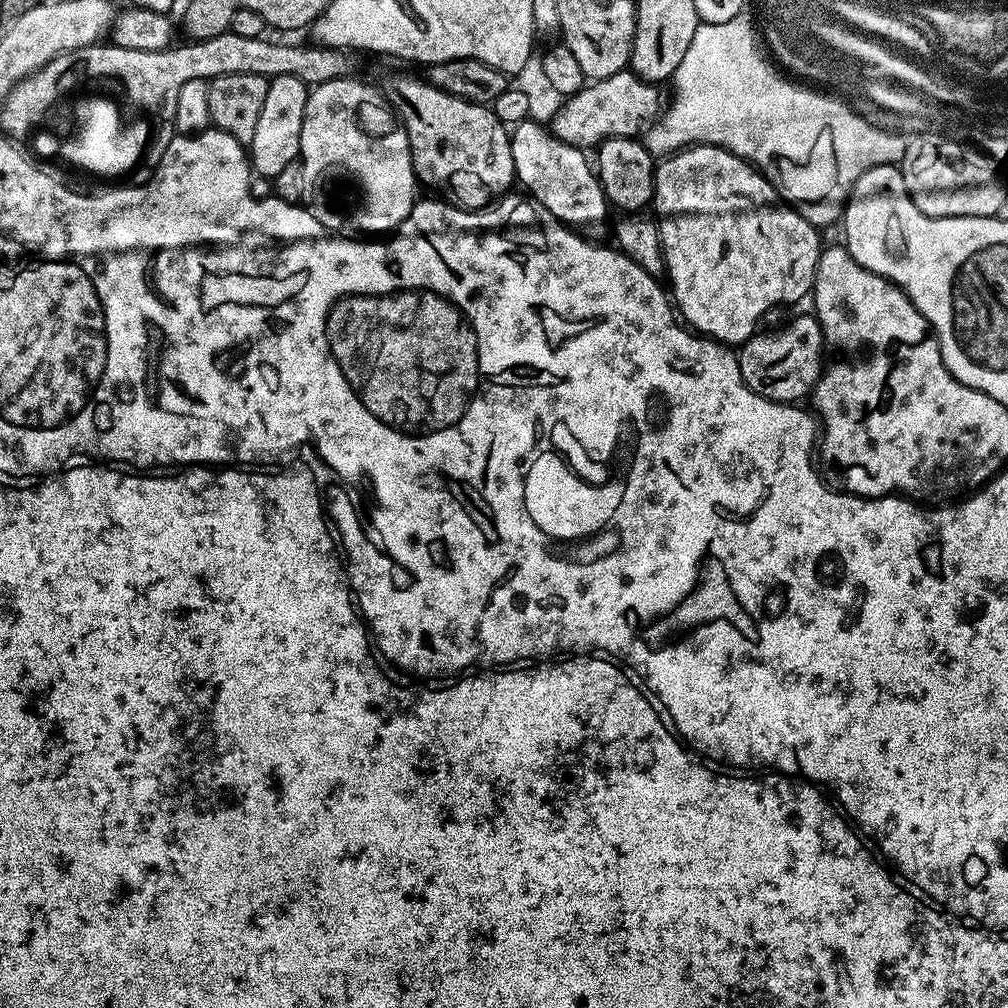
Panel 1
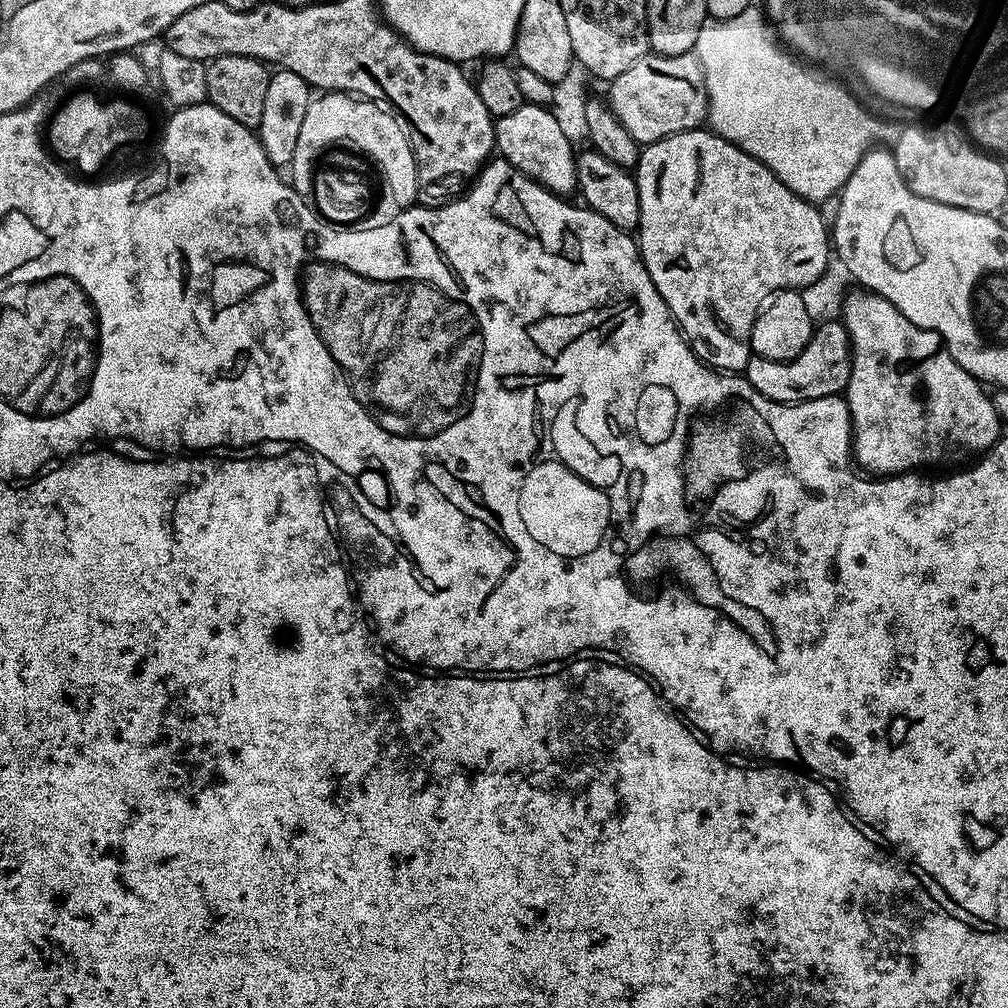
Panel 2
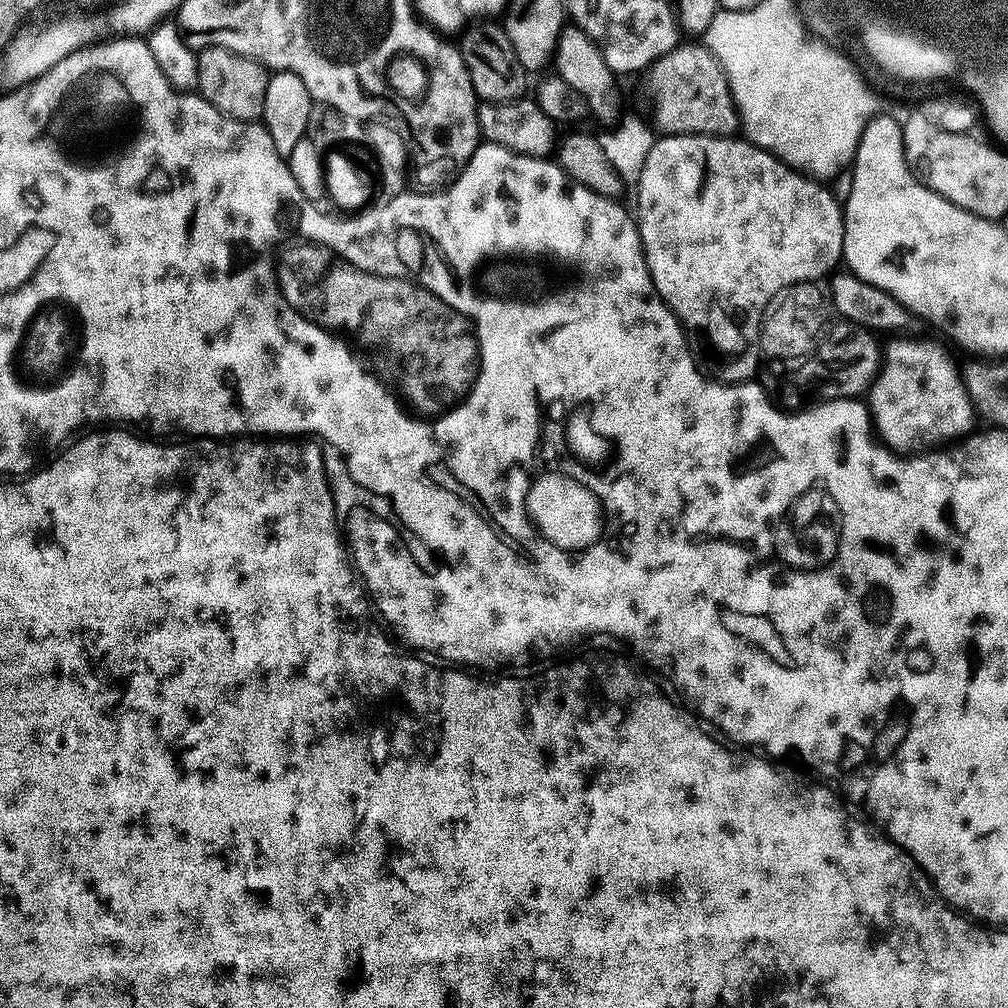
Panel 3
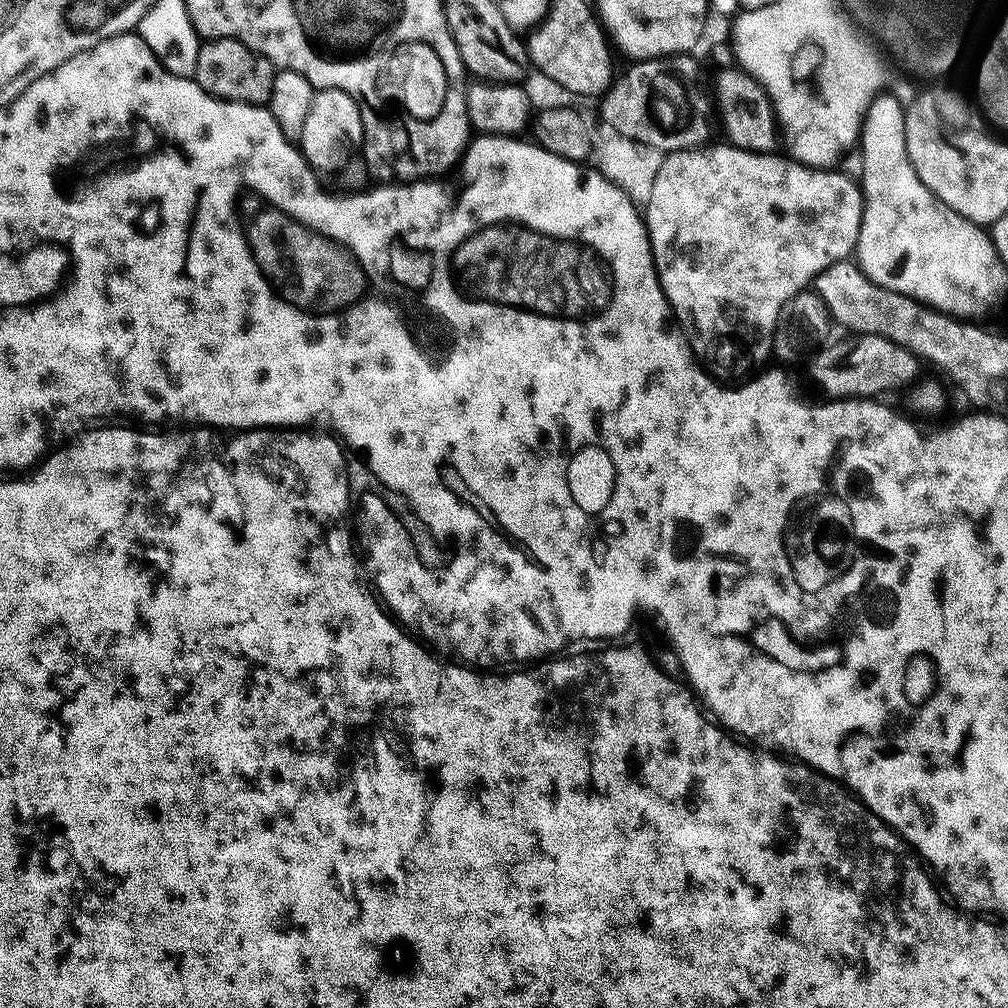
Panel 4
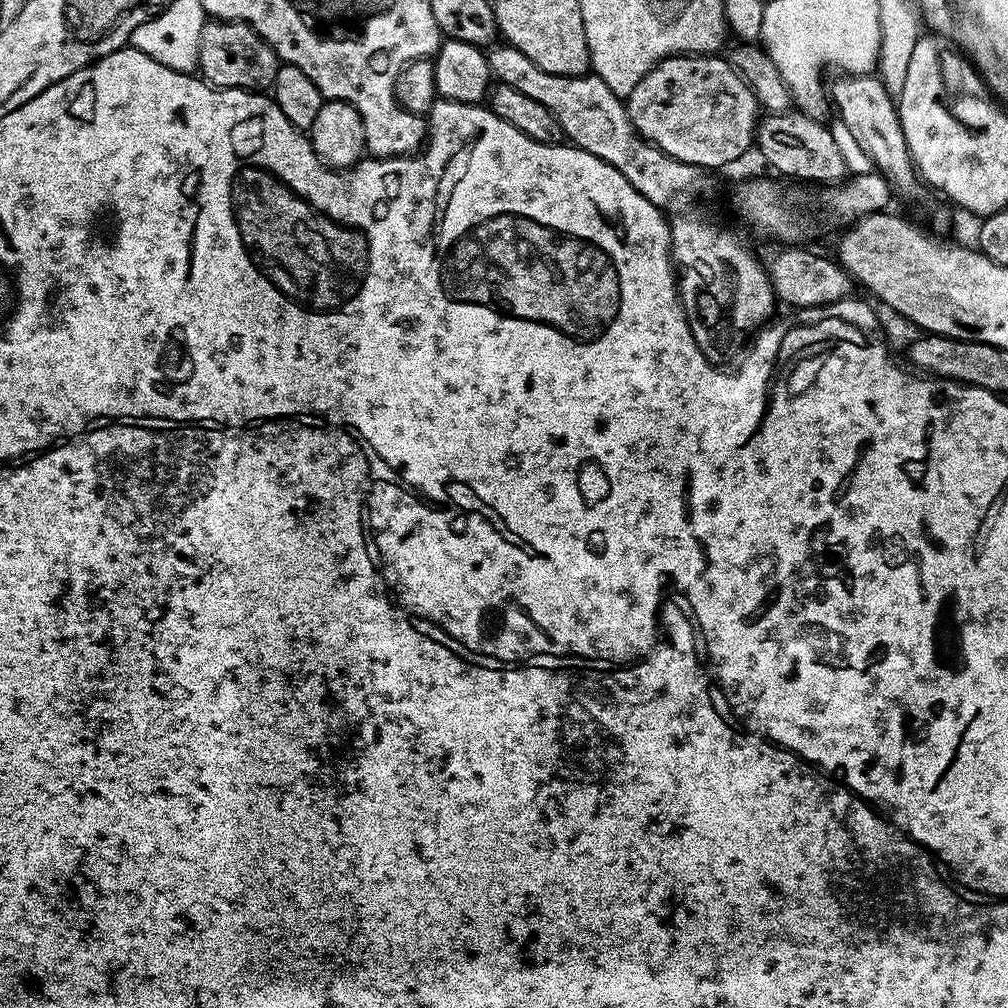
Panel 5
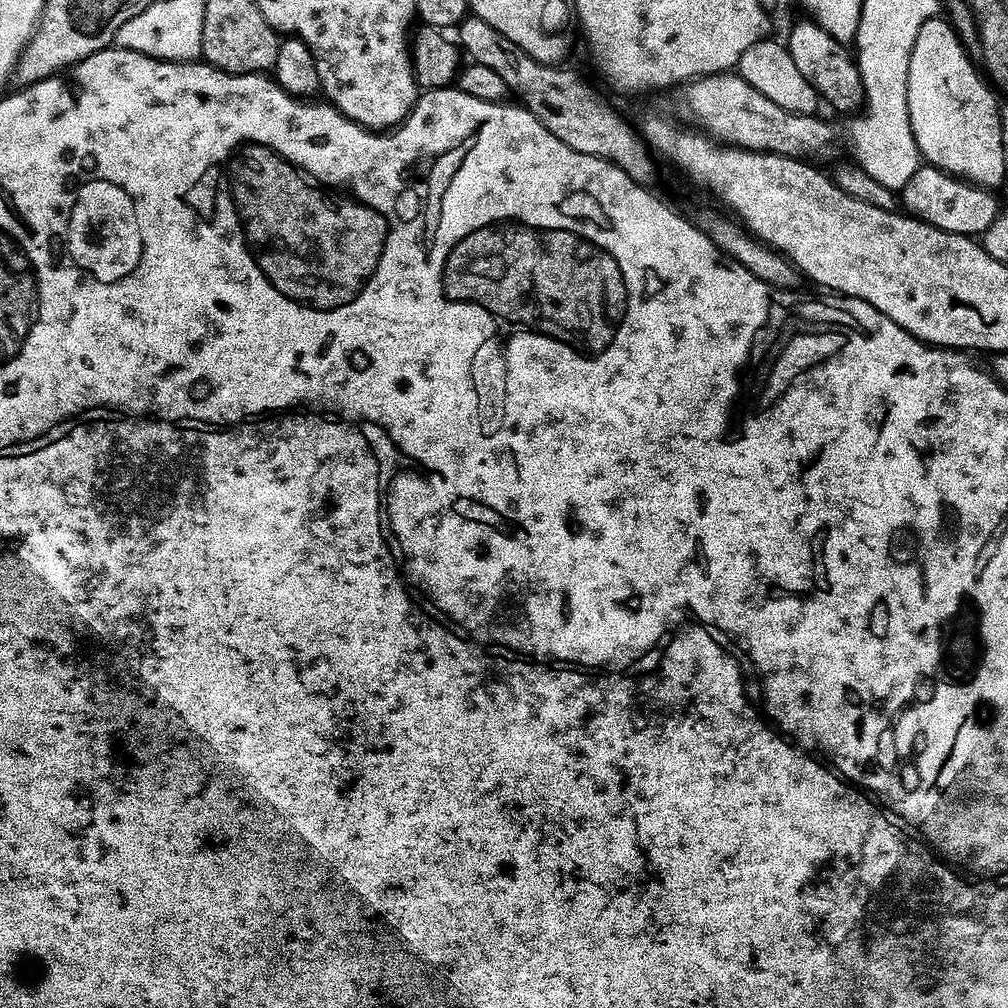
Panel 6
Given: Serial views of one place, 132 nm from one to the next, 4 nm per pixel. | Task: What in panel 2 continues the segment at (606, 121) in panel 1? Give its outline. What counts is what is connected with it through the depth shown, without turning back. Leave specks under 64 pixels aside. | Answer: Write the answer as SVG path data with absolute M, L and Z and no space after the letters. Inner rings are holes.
M695 51L677 56L649 54L638 58L638 62L633 62L629 68L622 70L622 74L618 74L618 78L611 80L607 88L606 99L609 108L618 118L618 122L622 122L626 130L630 130L632 137L641 146L653 144L679 132L699 129L708 118L708 78Z

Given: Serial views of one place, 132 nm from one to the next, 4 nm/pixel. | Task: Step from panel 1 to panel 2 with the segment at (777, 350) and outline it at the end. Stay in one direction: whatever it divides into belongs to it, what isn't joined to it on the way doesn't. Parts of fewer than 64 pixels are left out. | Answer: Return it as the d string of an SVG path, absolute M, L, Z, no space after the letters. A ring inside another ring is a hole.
M834 319L816 324L809 344L793 360L772 361L753 355L748 361L746 379L766 398L780 404L801 404L803 400L840 396L850 382L851 369L852 343L843 323Z

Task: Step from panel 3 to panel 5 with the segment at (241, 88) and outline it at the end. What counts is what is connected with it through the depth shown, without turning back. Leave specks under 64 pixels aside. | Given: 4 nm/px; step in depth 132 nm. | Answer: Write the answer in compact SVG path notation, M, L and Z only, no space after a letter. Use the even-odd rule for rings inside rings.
M209 19L202 26L202 38L198 46L199 75L207 80L214 88L247 88L249 90L271 89L276 71L281 61L276 59L276 52L248 24L240 20Z

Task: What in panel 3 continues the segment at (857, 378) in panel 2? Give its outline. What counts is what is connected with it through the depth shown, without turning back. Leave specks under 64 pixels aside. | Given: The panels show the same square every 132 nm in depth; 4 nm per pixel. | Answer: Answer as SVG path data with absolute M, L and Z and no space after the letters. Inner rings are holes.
M893 339L896 341L889 348L887 345L882 369L866 393L879 439L897 454L920 454L967 437L978 413L964 389L961 371L936 345L904 339Z

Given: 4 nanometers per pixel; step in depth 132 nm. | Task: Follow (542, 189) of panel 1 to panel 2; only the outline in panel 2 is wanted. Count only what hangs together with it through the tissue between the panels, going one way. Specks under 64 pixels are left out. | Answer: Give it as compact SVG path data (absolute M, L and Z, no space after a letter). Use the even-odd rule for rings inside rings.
M525 102L514 114L506 114L495 121L496 146L508 163L513 164L522 174L536 180L543 188L549 188L557 196L571 197L577 191L576 158L574 144L562 134L555 114L540 104Z

